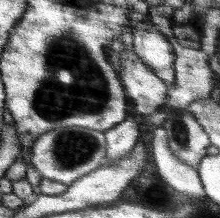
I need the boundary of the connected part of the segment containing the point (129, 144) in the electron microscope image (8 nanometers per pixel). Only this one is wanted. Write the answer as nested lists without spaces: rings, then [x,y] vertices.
[[[128,117],[123,123],[104,131],[107,140],[106,162],[114,164],[120,157],[126,156],[138,143],[139,121]]]

